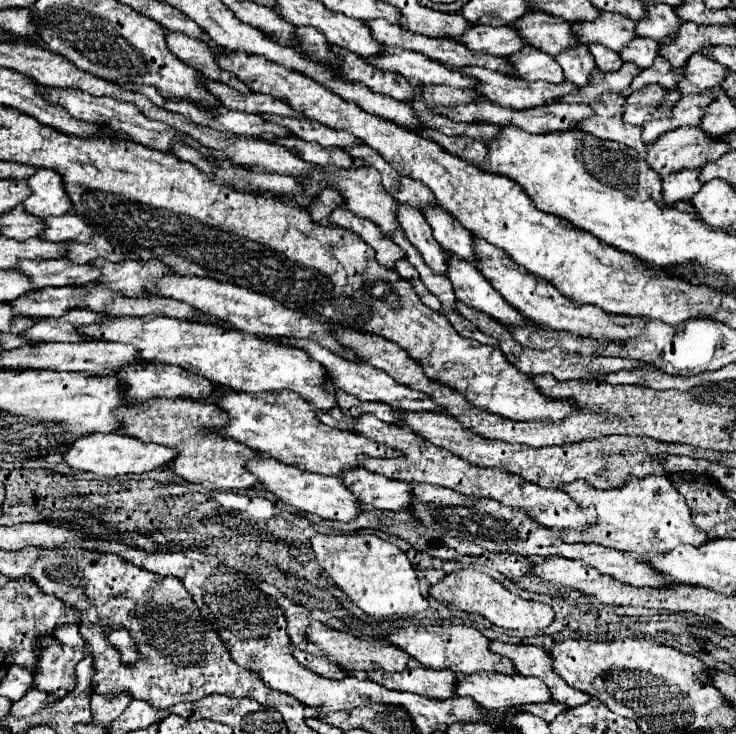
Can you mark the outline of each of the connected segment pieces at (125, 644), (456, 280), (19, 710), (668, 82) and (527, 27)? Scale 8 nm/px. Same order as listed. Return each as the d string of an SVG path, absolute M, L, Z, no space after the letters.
M110 629L108 631L108 639L112 641L112 645L116 645L116 649L122 653L122 661L124 663L130 663L136 661L138 653L136 653L136 647L134 647L134 641L132 637L128 635L128 631L124 629Z
M446 253L448 263L448 279L452 281L456 299L466 303L472 309L478 309L482 313L488 313L492 319L504 323L504 325L528 325L530 321L522 317L516 309L512 309L496 289L482 277L482 273L470 265L470 261L464 261L460 257L454 257Z
M30 689L18 703L12 703L10 707L10 715L12 717L28 717L34 713L40 713L46 705L54 703L58 697L54 697L52 693L46 691L38 691L38 689Z
M658 55L656 61L652 63L652 67L640 71L640 73L634 77L634 81L630 83L630 91L636 91L636 89L646 87L646 85L650 85L650 83L658 83L658 85L662 85L664 89L672 89L672 87L676 87L676 83L680 81L680 77L682 77L682 71L676 71L676 73L674 73L674 71L672 71L672 65L668 65L668 61Z
M530 11L514 21L512 27L518 31L526 45L532 45L534 49L540 49L552 57L568 49L568 45L578 45L578 41L572 39L568 21L560 21L558 17L544 13Z

